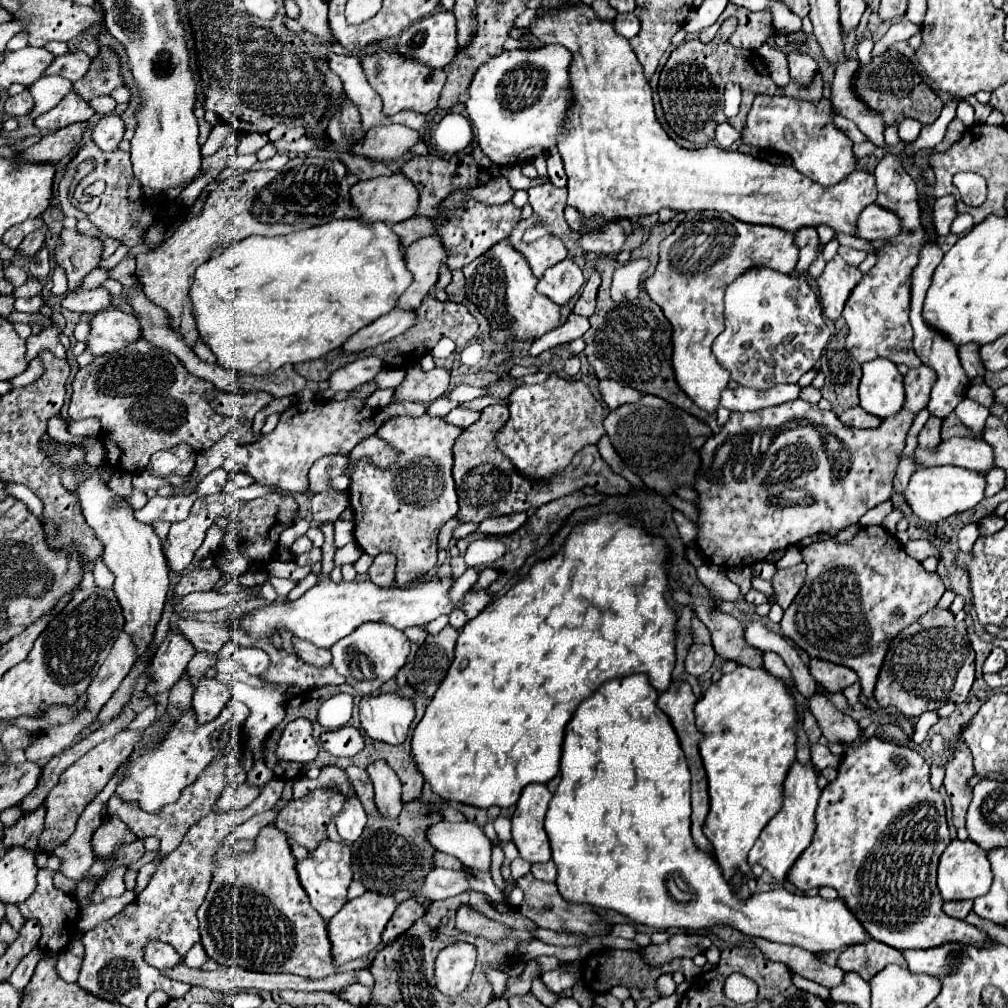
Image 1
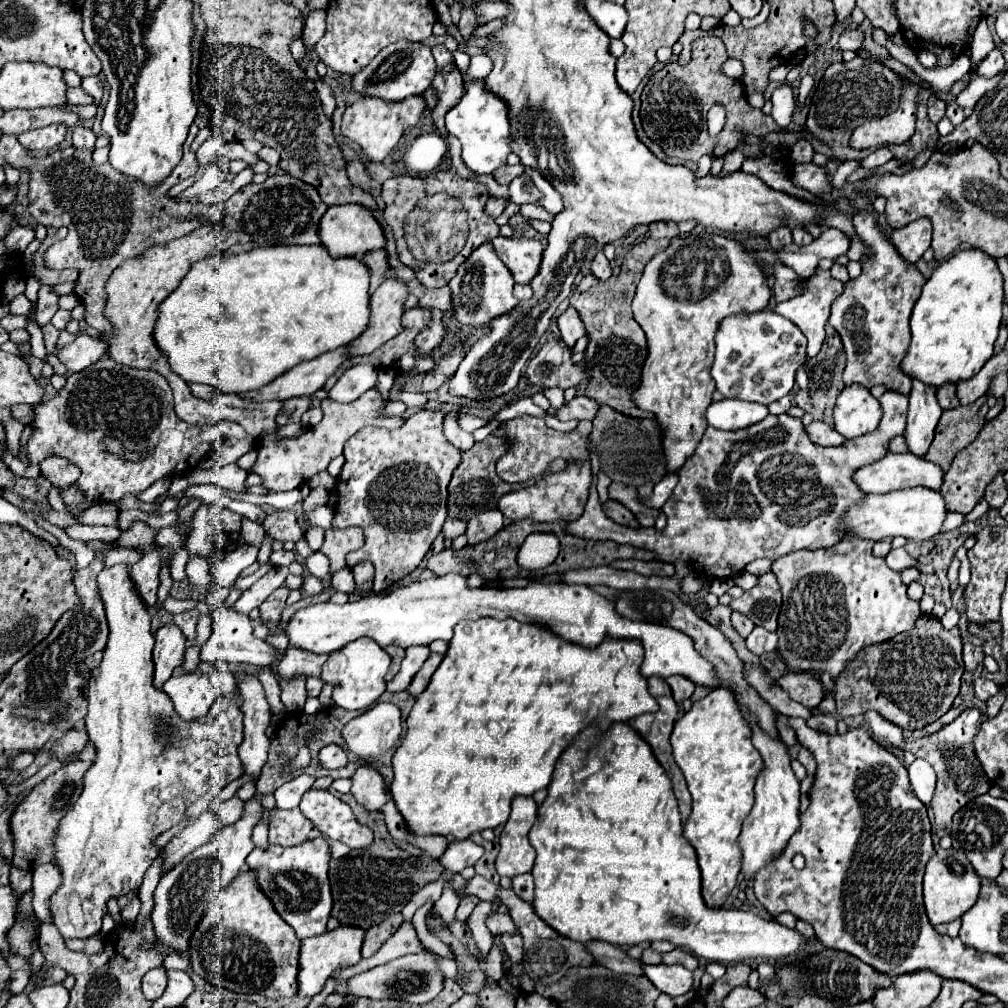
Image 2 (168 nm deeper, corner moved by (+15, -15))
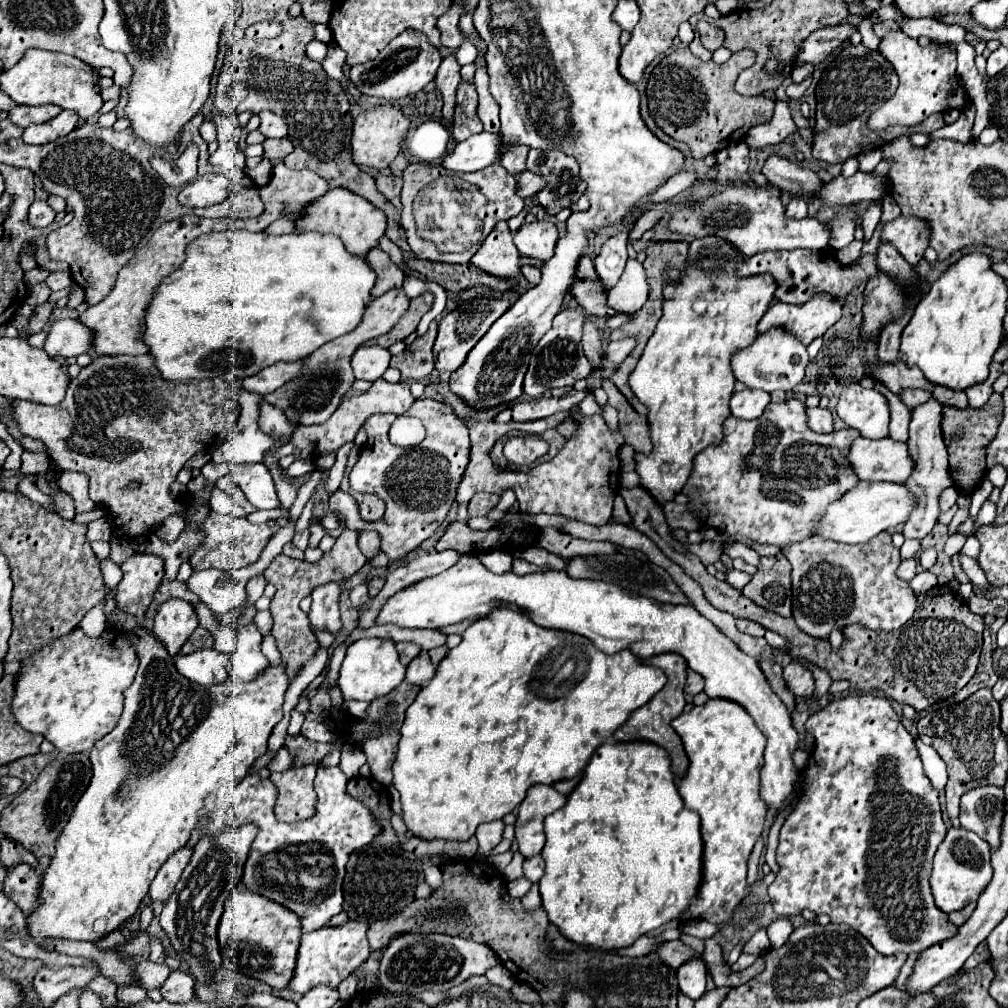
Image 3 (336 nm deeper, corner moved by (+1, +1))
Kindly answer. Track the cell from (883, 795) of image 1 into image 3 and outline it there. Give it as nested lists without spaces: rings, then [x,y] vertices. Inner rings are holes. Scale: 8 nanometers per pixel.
[[[853,694],[853,696],[839,698],[839,700],[833,700],[829,706],[825,706],[823,710],[811,714],[805,728],[815,738],[815,752],[811,754],[809,766],[803,772],[803,776],[805,776],[803,778],[803,798],[801,798],[799,806],[785,820],[785,824],[781,828],[781,834],[779,834],[779,846],[777,846],[779,872],[773,880],[773,884],[769,886],[769,898],[771,898],[771,904],[773,904],[775,912],[779,916],[793,916],[793,914],[801,914],[801,910],[809,908],[815,914],[827,914],[831,918],[831,922],[847,924],[853,930],[857,930],[859,934],[863,934],[873,944],[873,948],[883,956],[891,956],[891,954],[897,954],[897,952],[919,954],[919,952],[935,946],[937,942],[943,942],[943,940],[949,940],[949,938],[957,936],[959,928],[953,922],[949,922],[947,914],[941,912],[935,906],[931,886],[929,886],[933,856],[935,856],[935,850],[943,842],[945,832],[947,832],[947,828],[943,824],[943,818],[941,818],[939,792],[931,786],[929,778],[925,776],[919,752],[915,748],[915,740],[905,730],[901,718],[895,714],[889,700],[883,698],[883,696],[873,696],[873,694],[861,694],[861,696]]]

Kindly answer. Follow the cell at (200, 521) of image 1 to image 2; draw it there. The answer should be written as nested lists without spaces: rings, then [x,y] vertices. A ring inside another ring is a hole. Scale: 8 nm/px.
[[[155,548],[155,550],[143,554],[143,560],[139,560],[137,564],[133,564],[129,568],[129,578],[133,580],[133,586],[147,608],[151,608],[157,602],[161,556],[171,556],[171,550],[169,548]]]

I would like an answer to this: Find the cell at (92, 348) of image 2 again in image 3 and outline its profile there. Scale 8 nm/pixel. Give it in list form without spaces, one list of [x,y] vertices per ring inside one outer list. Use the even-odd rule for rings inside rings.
[[[67,318],[53,324],[45,342],[45,352],[53,358],[89,354],[93,350],[93,342],[95,332],[91,332],[91,328],[81,324],[77,318]]]

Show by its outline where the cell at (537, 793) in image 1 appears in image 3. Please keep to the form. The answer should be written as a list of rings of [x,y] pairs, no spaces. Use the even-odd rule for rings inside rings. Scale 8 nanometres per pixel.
[[[535,784],[527,790],[527,798],[519,806],[517,822],[515,822],[515,840],[519,844],[519,852],[525,858],[541,854],[545,846],[543,820],[565,804],[565,796],[553,790],[553,786]]]

